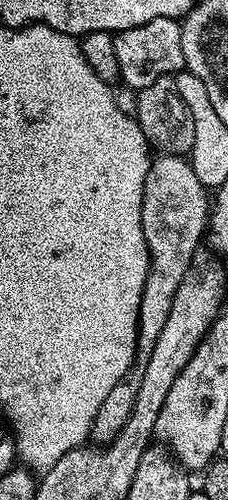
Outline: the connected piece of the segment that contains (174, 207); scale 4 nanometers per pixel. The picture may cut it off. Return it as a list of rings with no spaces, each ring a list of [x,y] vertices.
[[[159,154],[152,159],[143,187],[141,220],[143,237],[151,255],[151,269],[141,294],[135,363],[125,378],[121,378],[121,382],[109,390],[105,402],[97,406],[90,439],[99,446],[113,442],[113,438],[121,434],[125,422],[129,422],[129,414],[133,414],[133,402],[137,402],[137,386],[141,386],[143,371],[145,366],[149,366],[153,346],[157,346],[157,338],[161,338],[161,330],[165,330],[165,322],[169,322],[173,298],[187,277],[193,254],[204,243],[209,228],[209,189],[197,179],[197,174],[193,174],[190,159],[170,154]]]

